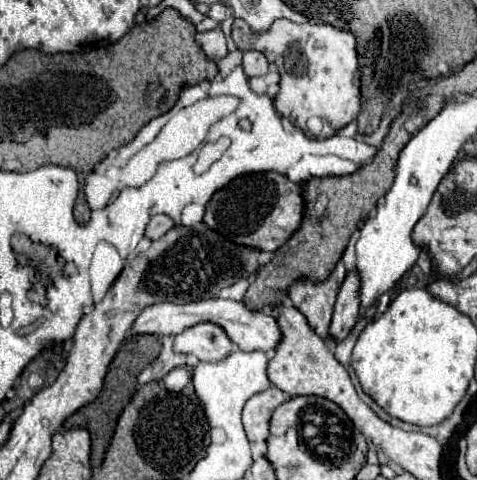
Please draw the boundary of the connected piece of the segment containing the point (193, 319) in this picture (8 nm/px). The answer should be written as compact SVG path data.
M203 299L193 301L185 305L177 303L157 303L143 309L143 313L135 319L131 325L131 335L177 335L183 329L197 325L199 321L215 321L217 325L223 325L231 341L243 349L243 351L275 351L281 341L281 329L277 325L277 319L273 315L261 313L261 311L249 311L243 303L231 301L231 299Z

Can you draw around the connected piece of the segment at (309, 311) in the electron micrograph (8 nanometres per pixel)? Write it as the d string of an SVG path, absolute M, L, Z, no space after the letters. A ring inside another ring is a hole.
M339 261L333 273L323 283L297 283L291 286L289 297L293 305L307 317L309 325L315 329L315 333L323 339L327 339L327 329L333 315L333 305L339 293L339 287L345 279L347 271L343 263Z

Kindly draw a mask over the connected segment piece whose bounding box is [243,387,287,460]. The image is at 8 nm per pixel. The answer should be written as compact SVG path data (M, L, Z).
M269 387L261 393L255 393L247 401L247 405L243 409L243 425L245 425L245 433L249 437L253 460L266 455L271 415L285 399L287 399L287 395L281 389Z

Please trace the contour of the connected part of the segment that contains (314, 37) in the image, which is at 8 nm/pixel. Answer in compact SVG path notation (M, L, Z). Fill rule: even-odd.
M243 19L233 21L231 37L241 51L259 49L269 61L273 61L281 73L281 89L273 99L281 117L289 119L295 127L307 131L305 121L319 117L323 121L321 139L335 135L347 123L355 121L361 109L359 93L359 65L355 51L355 37L349 31L339 31L331 25L305 23L295 25L287 19L279 19L265 33L251 33Z

